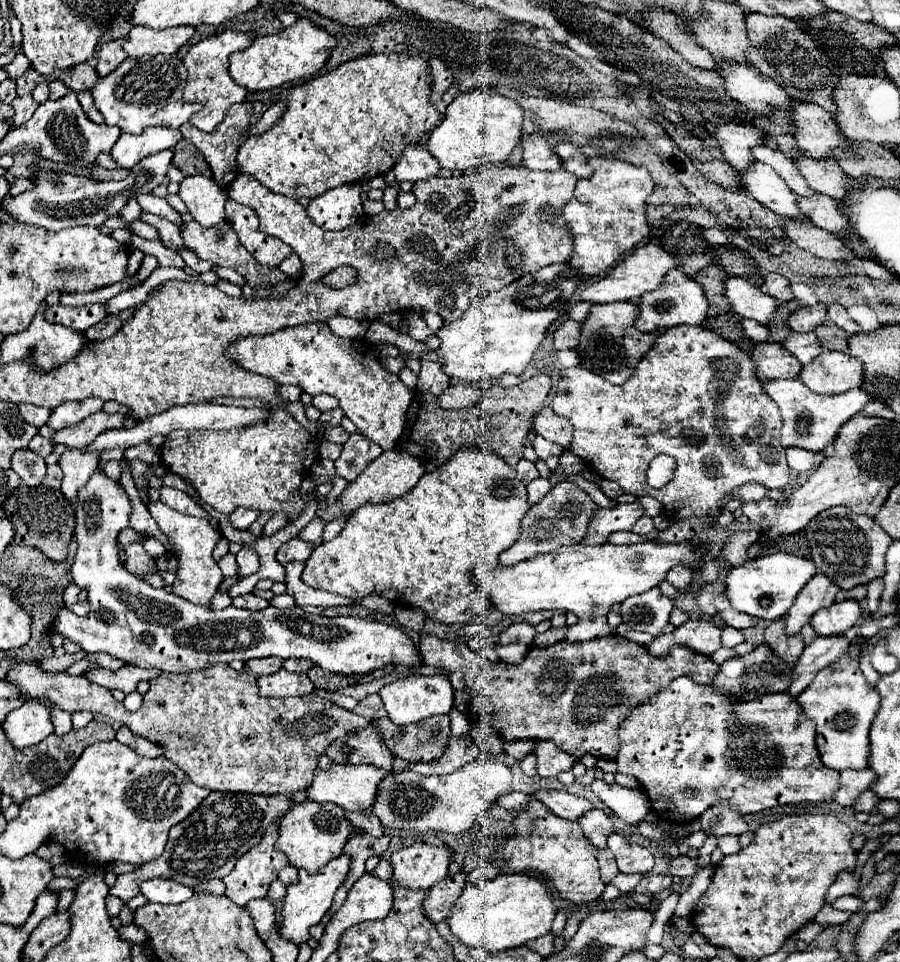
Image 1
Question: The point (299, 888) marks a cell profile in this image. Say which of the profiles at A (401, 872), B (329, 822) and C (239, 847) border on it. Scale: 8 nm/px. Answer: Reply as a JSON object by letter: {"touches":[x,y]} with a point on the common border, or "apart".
{"A":"apart","B":{"touches":[322,866]},"C":"apart"}

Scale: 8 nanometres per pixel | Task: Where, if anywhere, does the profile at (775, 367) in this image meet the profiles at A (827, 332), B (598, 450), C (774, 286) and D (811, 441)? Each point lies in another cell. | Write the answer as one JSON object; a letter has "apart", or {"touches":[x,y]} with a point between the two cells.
{"A":"apart","B":{"touches":[756,367]},"C":"apart","D":{"touches":[780,378]}}

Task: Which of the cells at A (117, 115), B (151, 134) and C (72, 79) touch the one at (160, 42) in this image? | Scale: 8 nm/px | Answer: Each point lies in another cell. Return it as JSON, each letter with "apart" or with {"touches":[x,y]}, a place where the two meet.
{"A":{"touches":[151,55]},"B":"apart","C":"apart"}

